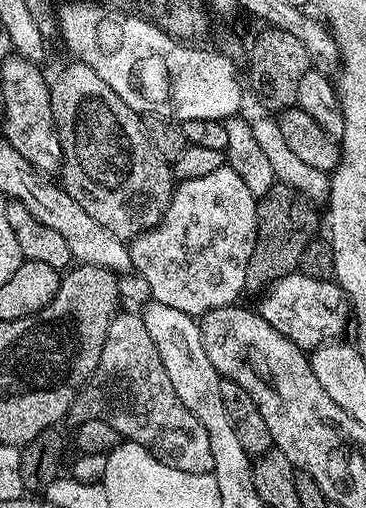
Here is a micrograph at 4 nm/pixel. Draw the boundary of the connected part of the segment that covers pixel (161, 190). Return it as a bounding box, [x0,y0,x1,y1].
[50,62,174,242]

